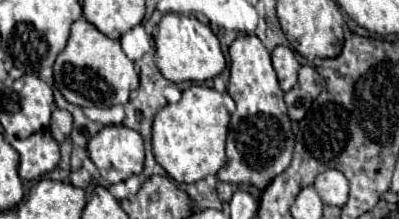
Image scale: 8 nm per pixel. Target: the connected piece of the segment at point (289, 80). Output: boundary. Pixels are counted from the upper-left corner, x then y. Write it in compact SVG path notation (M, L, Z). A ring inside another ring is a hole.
M276 46L272 50L272 64L278 74L280 88L284 92L288 92L298 82L298 70L300 70L300 64L298 64L294 52L286 46Z

